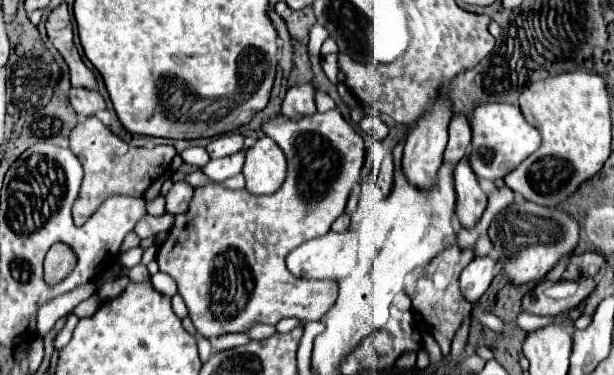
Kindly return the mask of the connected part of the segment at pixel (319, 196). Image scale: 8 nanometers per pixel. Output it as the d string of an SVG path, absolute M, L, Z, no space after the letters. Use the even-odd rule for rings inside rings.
M330 110L326 114L320 114L316 112L314 116L310 118L304 118L302 122L286 122L282 116L276 116L274 120L266 122L264 124L264 132L266 136L270 136L280 148L282 152L286 154L286 160L288 160L288 170L286 170L286 180L282 184L282 188L270 196L254 196L250 194L248 190L230 190L230 188L224 188L224 186L218 186L218 184L206 184L202 188L196 188L194 192L194 198L190 202L190 208L184 212L184 214L178 214L176 216L176 222L174 222L174 228L170 230L168 238L160 244L158 248L158 254L156 254L156 262L160 264L160 272L172 276L178 284L178 294L184 298L186 302L186 308L188 308L188 314L190 314L190 320L194 322L198 334L206 336L206 338L212 338L214 334L226 334L226 332L244 332L250 324L254 322L266 322L266 324L276 324L278 320L282 318L288 318L288 316L294 316L302 322L308 322L308 320L320 320L328 310L330 306L334 304L336 296L338 296L338 284L334 280L320 280L320 282L310 282L310 280L302 280L302 278L292 278L292 274L286 270L286 264L284 264L284 258L290 250L294 250L298 244L306 242L306 240L312 240L316 236L324 236L332 222L344 212L346 208L346 200L348 200L348 194L352 190L352 186L362 178L362 166L364 166L364 156L366 156L366 150L364 150L364 142L362 142L362 136L344 120L344 116L340 114L340 110ZM256 242L260 242L268 254L266 254L266 260L264 264L260 262L260 258L256 256Z

